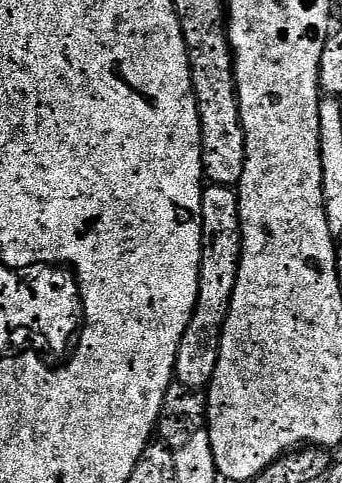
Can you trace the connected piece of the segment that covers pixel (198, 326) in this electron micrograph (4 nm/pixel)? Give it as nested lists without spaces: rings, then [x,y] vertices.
[[[210,183],[202,189],[202,264],[200,265],[200,285],[196,309],[192,313],[192,321],[180,341],[180,349],[176,353],[174,378],[177,383],[193,391],[209,388],[212,377],[216,373],[216,361],[220,361],[220,345],[224,333],[224,321],[228,321],[228,313],[232,305],[232,293],[236,289],[236,277],[242,260],[242,222],[240,221],[240,205],[238,192],[234,187],[225,187],[219,183]]]

